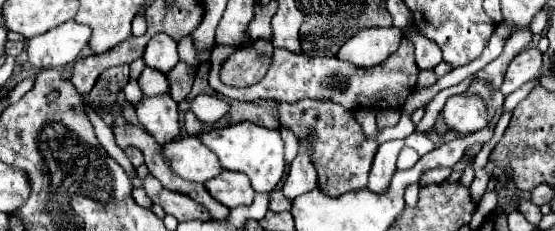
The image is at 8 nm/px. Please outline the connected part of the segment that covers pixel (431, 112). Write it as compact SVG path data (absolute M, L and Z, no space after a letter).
M470 75L461 83L449 87L439 92L426 106L426 133L429 133L435 125L436 119L441 113L446 100L457 94L465 92L474 79L474 75Z

